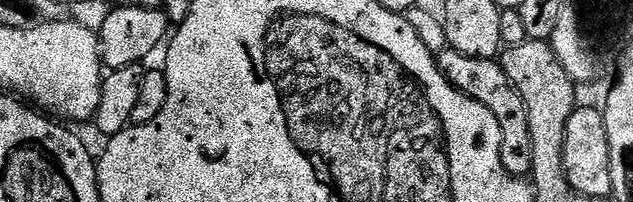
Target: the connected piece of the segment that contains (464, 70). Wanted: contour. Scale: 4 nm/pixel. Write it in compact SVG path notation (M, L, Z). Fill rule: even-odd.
M448 49L438 56L437 65L444 77L459 92L481 103L491 112L493 119L497 119L501 127L501 163L511 176L526 178L533 167L533 139L529 135L529 111L525 107L525 99L521 99L521 91L517 91L509 75L505 75L502 64L493 59L477 59Z

